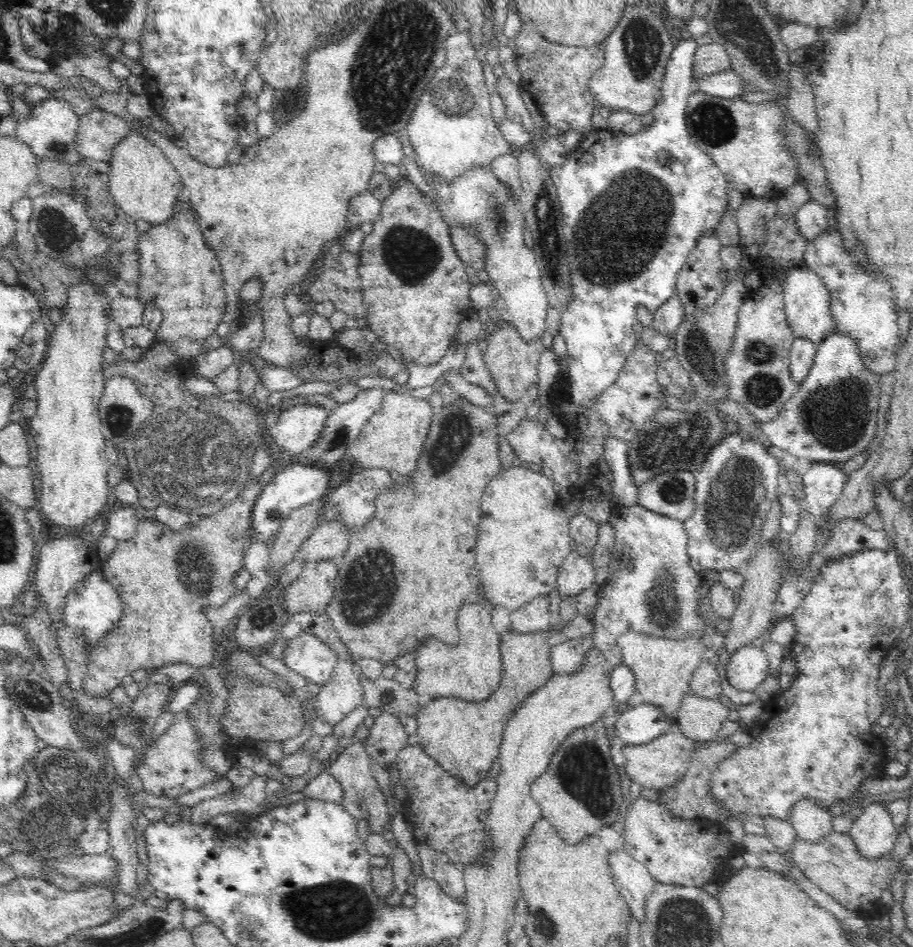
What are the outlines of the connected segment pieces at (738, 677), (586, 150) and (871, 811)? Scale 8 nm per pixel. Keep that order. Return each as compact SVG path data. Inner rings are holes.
M750 643L730 655L726 668L730 686L736 690L753 691L769 674L767 653Z
M678 37L675 42L674 50L667 62L666 72L661 82L661 98L657 101L655 108L652 110L654 120L646 128L640 132L634 132L629 136L622 131L613 132L607 129L595 129L591 134L584 136L578 149L574 152L568 152L564 164L552 167L549 171L550 177L558 190L558 200L560 202L560 210L562 211L563 231L567 241L568 264L570 265L570 282L572 283L572 301L566 304L566 308L561 311L560 334L565 338L567 344L567 353L570 358L567 366L568 383L570 386L571 401L578 406L584 408L592 408L596 404L596 398L600 397L608 388L612 386L618 378L620 369L624 366L626 359L634 348L634 344L638 339L638 334L634 331L634 324L637 321L636 310L640 306L646 306L651 312L655 312L660 308L666 300L677 294L676 284L678 274L682 270L682 266L686 264L695 245L698 244L698 238L704 234L712 234L716 230L716 224L722 220L726 208L729 206L727 199L728 184L723 173L715 166L714 161L708 154L702 153L691 140L689 130L686 123L686 108L688 98L694 92L693 86L693 62L695 52L699 44L696 39ZM596 248L604 248L604 254L594 254Z
M872 802L851 826L852 838L864 858L882 858L894 851L897 832L888 812L887 802Z

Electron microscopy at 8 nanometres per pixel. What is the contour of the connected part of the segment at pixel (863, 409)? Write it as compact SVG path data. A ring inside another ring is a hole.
M834 330L826 336L817 347L814 364L806 376L798 384L798 391L782 406L782 410L772 420L761 423L760 431L766 435L769 444L777 446L786 453L798 459L808 458L818 463L844 463L866 450L872 438L876 436L878 428L878 406L880 406L880 392L882 387L878 383L880 376L874 374L861 359L861 352L855 340L849 336L842 336Z

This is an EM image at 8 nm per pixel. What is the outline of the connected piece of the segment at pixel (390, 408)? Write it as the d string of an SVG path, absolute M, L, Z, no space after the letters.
M388 391L382 398L382 408L370 416L358 438L350 445L349 456L362 469L386 469L402 476L410 475L418 466L418 456L422 454L434 412L426 399Z

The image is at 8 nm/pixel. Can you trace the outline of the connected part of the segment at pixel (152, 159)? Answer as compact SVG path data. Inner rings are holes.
M137 132L124 138L108 160L111 172L109 190L115 203L137 220L146 220L152 225L164 223L172 218L174 204L185 198L185 187L173 164L152 141Z

